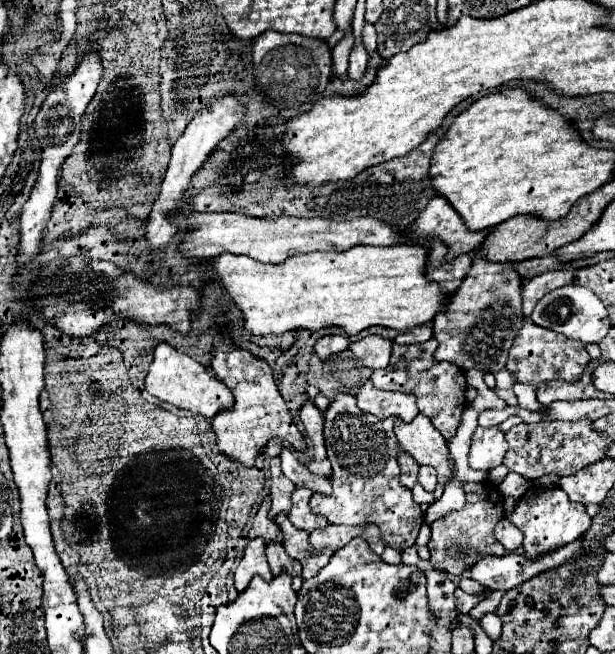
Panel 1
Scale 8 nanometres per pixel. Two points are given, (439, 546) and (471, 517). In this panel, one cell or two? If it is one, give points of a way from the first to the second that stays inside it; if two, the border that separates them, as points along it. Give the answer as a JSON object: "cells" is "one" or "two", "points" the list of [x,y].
{"cells":"one","points":[[453,528]]}

